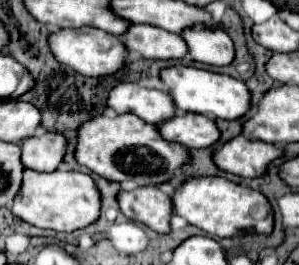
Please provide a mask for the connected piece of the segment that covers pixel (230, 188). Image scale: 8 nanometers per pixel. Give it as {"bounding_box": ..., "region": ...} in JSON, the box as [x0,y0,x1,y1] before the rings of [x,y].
{"bounding_box":[173,176,273,238],"region":[[[199,176],[185,180],[173,194],[173,212],[215,238],[231,238],[245,230],[267,234],[273,228],[273,212],[267,198],[257,190],[221,176]]]}

